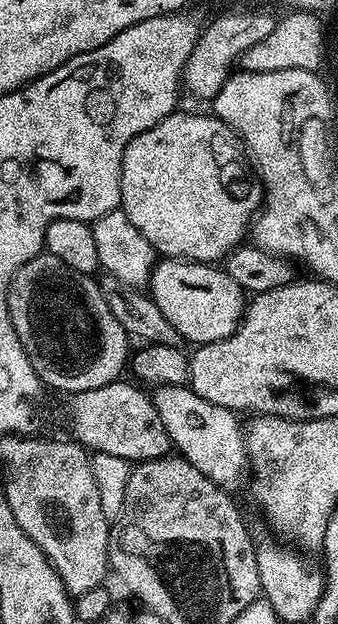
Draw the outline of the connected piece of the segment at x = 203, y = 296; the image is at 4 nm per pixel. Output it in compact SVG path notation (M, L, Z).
M167 257L161 258L152 268L147 290L151 294L154 305L158 305L158 309L162 309L166 321L170 321L170 325L174 325L174 329L178 329L181 340L188 342L189 339L192 345L213 343L230 337L238 329L240 320L244 318L246 292L240 288L238 281L234 281L234 277L228 275L227 270L220 268L219 271L218 268L219 266L211 263L194 263L191 259Z

